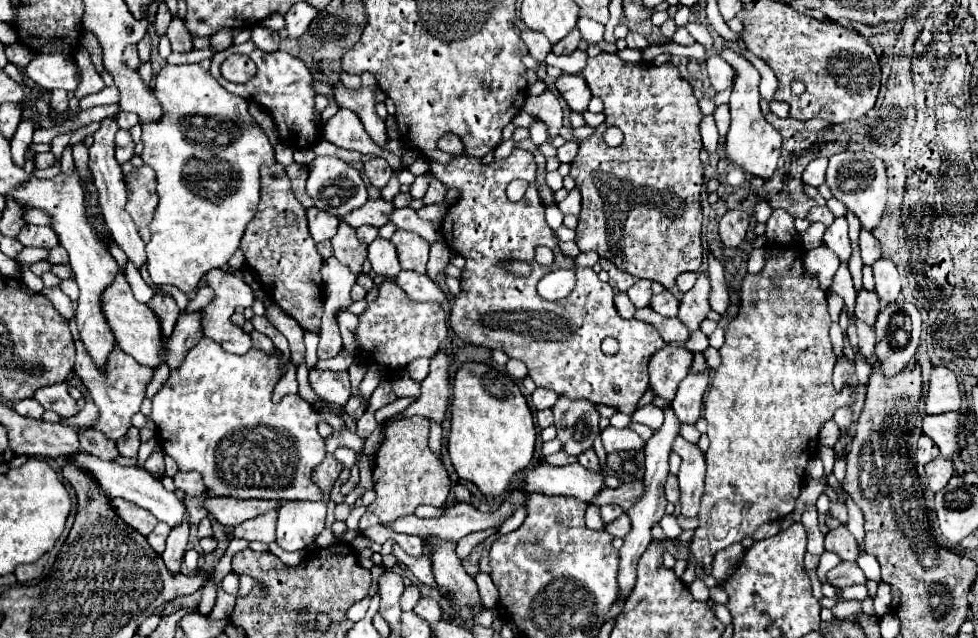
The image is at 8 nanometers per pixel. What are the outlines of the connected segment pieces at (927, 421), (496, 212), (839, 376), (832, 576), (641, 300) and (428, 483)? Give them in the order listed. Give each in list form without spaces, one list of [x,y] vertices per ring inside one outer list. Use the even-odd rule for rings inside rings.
[[[939,413],[939,415],[923,415],[921,431],[939,447],[941,455],[951,459],[959,449],[959,413]]]
[[[445,133],[439,139],[439,149],[451,153],[453,161],[447,165],[431,161],[431,173],[447,189],[460,192],[443,221],[443,235],[447,247],[461,253],[467,261],[461,273],[461,293],[455,297],[449,317],[453,331],[467,343],[501,349],[509,357],[523,361],[537,387],[553,389],[569,399],[603,403],[625,415],[633,415],[639,399],[649,389],[647,361],[665,341],[653,325],[619,317],[611,285],[599,281],[593,269],[577,267],[573,257],[561,253],[557,235],[545,221],[545,207],[535,184],[537,163],[533,155],[523,149],[513,149],[507,159],[485,165],[481,159],[467,157],[463,143],[453,133]],[[516,179],[525,179],[529,187],[519,203],[511,203],[506,189]],[[539,245],[555,251],[555,263],[551,267],[543,267],[533,259]],[[509,261],[527,261],[531,275],[521,277],[509,273],[503,269],[503,263]],[[555,269],[573,269],[577,283],[565,299],[545,301],[537,293],[537,281]],[[605,337],[619,341],[619,351],[613,357],[601,351]]]
[[[847,357],[839,359],[835,363],[835,371],[833,371],[833,385],[835,387],[843,387],[845,383],[849,383],[853,387],[853,391],[855,391],[855,385],[859,385],[857,377],[855,377],[855,371],[853,371],[853,367],[851,367]]]
[[[841,561],[837,567],[833,567],[827,573],[827,581],[831,585],[845,587],[845,585],[853,585],[853,583],[865,583],[867,579],[855,561]]]
[[[637,279],[635,281],[635,285],[627,291],[627,295],[629,295],[629,299],[633,301],[633,305],[637,307],[637,309],[641,309],[641,307],[647,307],[649,305],[649,301],[651,301],[651,281],[647,281],[647,279]]]
[[[403,417],[387,423],[387,437],[375,457],[373,469],[377,499],[371,507],[367,507],[379,517],[381,525],[387,527],[399,517],[413,515],[419,505],[445,505],[447,495],[451,491],[451,481],[441,459],[429,449],[427,439],[429,421],[425,417]]]

